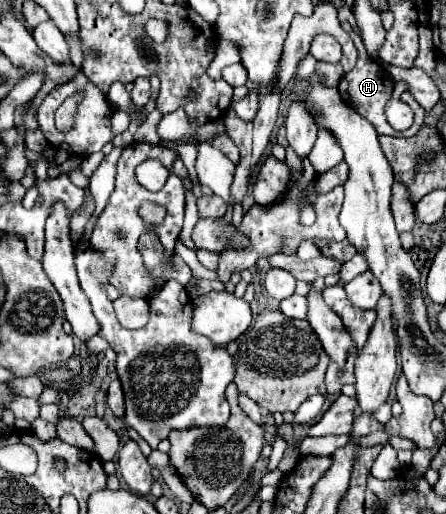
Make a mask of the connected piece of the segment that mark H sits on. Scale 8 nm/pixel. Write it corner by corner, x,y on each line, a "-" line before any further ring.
351,29
351,39
353,39
353,43
355,43
355,47
357,47
357,51
359,51
359,57
357,57
357,65
355,65
355,69
353,71
349,71
349,73
345,73
343,77
341,77
341,81
339,81
339,93
341,93
341,99
349,105
349,107
353,107
363,119
367,119
375,129
377,129
377,133
381,133
381,135
399,135
399,137
411,137
411,135
415,135
417,131
419,131
419,127
423,125
423,117
425,117
425,109
409,95
409,93
405,93
405,103
413,109
413,115
415,115
415,121
413,121
413,125
407,129
407,131
395,131
391,125
389,125
389,121
387,121
387,117
385,117
385,105
387,105
387,101
391,99
391,93
393,93
393,79
391,79
391,75
383,69
383,67
379,67
377,63
373,63
371,61
371,57
367,55
367,51
365,51
365,45
363,45
363,41
361,41
361,37

